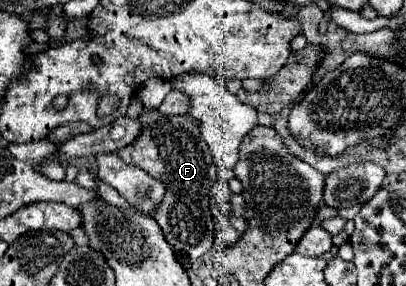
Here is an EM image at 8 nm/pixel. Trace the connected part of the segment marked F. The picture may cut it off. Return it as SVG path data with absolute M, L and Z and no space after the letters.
M142 111L142 139L134 143L134 147L124 147L118 151L126 163L136 165L150 175L162 179L166 183L166 199L154 213L154 219L164 231L166 241L176 249L188 253L194 261L202 257L214 245L214 221L208 209L212 185L218 179L218 167L210 155L206 143L198 135L198 125L194 125L192 117L188 115L174 115L166 119L158 119L154 111Z

